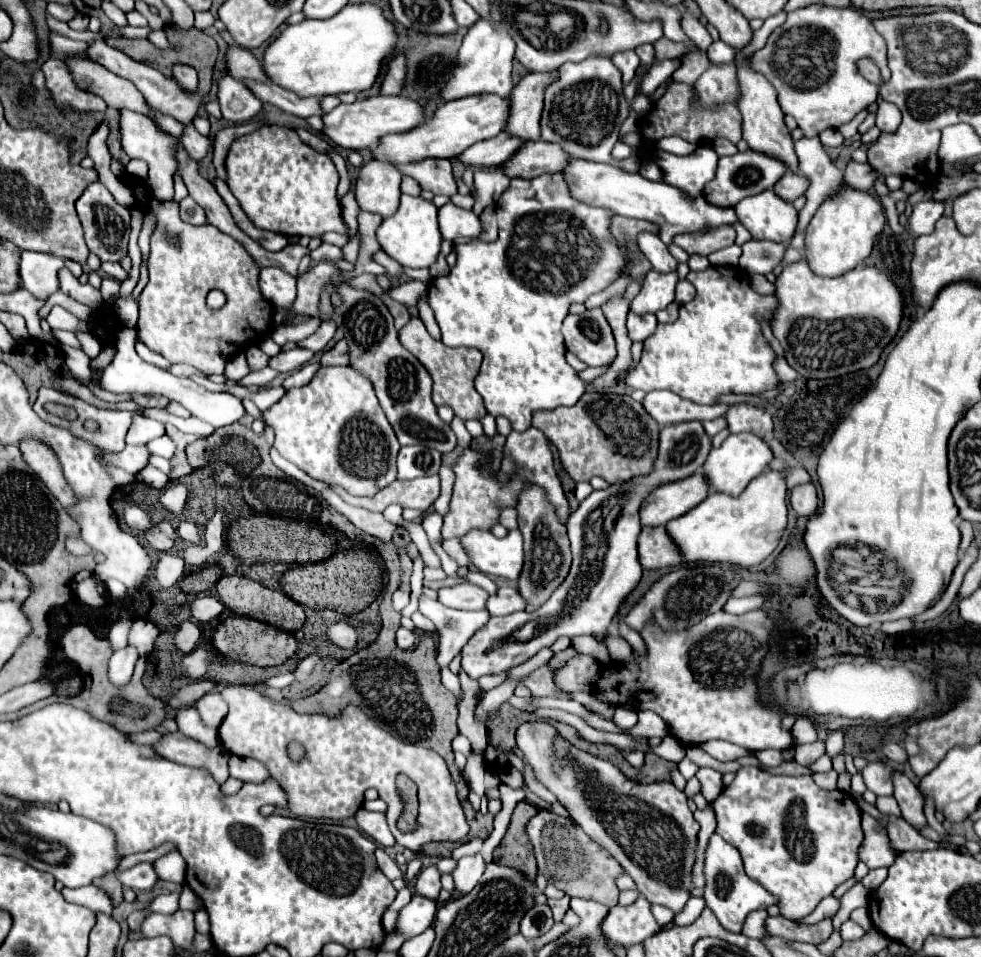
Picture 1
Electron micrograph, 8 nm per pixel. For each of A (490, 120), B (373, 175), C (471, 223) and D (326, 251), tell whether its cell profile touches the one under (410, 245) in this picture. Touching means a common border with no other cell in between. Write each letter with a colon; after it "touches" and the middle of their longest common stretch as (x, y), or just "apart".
A: apart
B: touches (396, 208)
C: touches (438, 224)
D: apart

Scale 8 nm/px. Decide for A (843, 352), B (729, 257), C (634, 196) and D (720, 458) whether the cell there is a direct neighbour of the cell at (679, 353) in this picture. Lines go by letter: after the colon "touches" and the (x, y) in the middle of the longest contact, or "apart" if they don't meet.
A: touches (776, 308)
B: touches (724, 265)
C: apart
D: apart

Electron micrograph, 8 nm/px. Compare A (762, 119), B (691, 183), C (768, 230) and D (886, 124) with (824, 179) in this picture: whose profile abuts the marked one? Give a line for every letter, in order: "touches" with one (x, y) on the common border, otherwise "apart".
A: touches (796, 156)
B: apart
C: touches (795, 227)
D: apart

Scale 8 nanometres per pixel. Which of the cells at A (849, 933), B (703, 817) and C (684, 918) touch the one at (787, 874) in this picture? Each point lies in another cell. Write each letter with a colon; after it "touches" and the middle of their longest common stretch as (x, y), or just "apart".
A: apart
B: touches (714, 817)
C: apart

